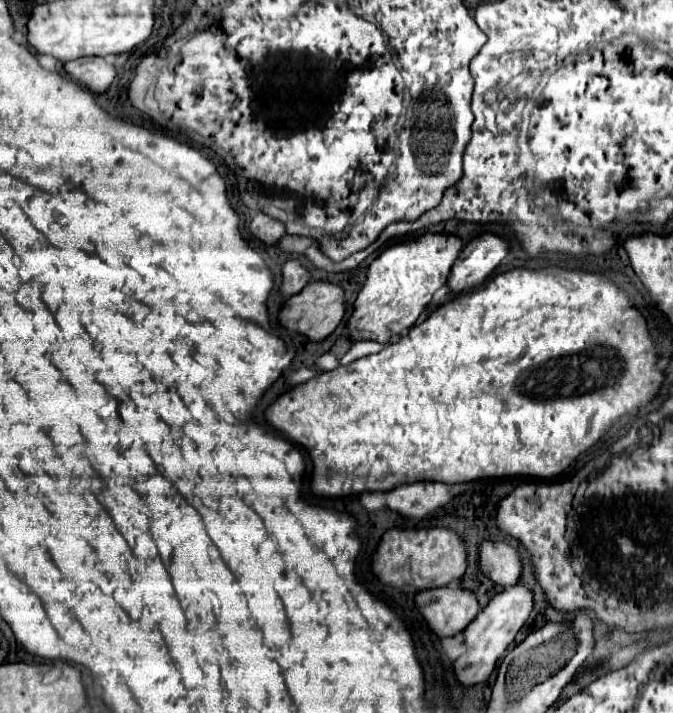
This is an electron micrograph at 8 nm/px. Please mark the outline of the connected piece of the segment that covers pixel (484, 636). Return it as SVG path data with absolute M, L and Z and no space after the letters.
M517 582L515 586L505 588L503 592L495 594L491 598L491 602L477 614L477 618L463 632L469 652L465 652L455 662L457 680L465 686L485 682L491 676L491 672L495 670L497 660L505 654L507 646L515 640L517 632L523 628L531 610L533 610L533 590L527 588L523 582Z

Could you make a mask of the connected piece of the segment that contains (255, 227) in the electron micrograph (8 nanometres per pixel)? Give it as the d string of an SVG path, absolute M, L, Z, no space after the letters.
M259 212L253 220L251 220L251 226L249 226L251 234L257 236L261 242L265 244L277 244L279 238L283 238L287 234L285 230L285 224L281 220L275 220L263 212Z

